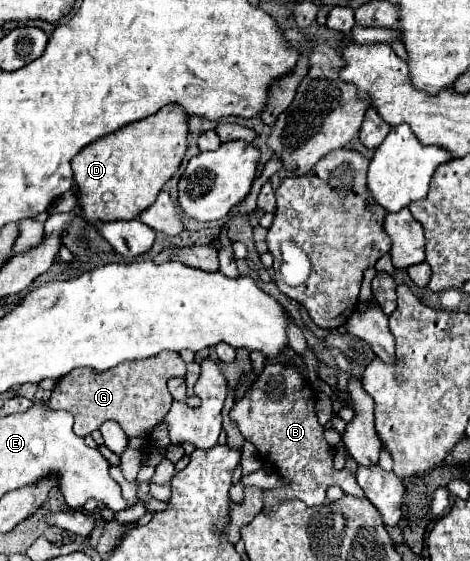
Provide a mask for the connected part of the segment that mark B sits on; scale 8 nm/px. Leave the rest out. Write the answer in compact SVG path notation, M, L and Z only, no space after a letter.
M270 363L268 375L264 369L264 373L260 373L260 377L246 391L242 401L238 401L230 411L230 419L236 423L244 439L254 443L260 459L274 465L280 477L284 479L284 487L262 491L262 511L266 513L274 511L274 507L278 507L278 503L284 499L300 499L308 507L322 505L326 499L326 489L330 485L338 485L344 493L350 493L354 497L364 495L350 471L344 469L344 473L334 473L334 451L330 451L332 447L324 441L324 427L318 423L314 413L314 397L316 393L312 385L302 379L298 369L294 369L292 365Z

